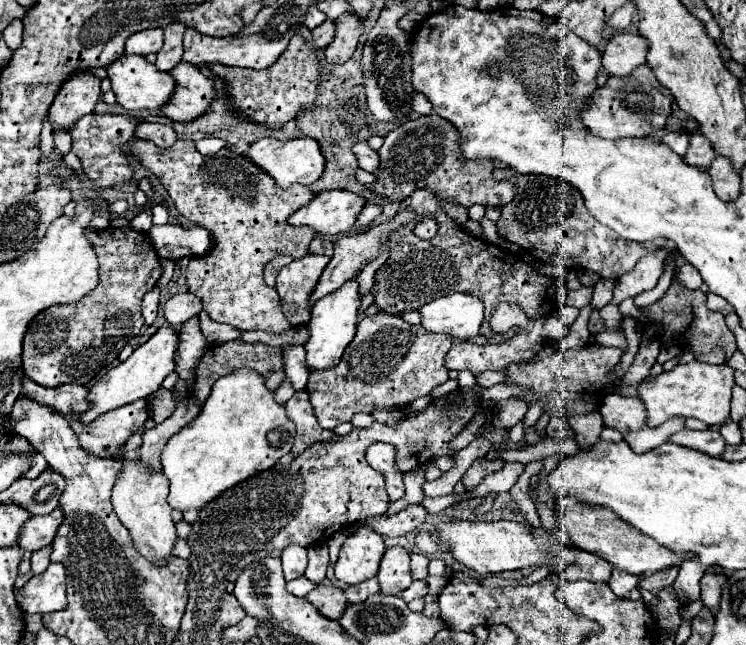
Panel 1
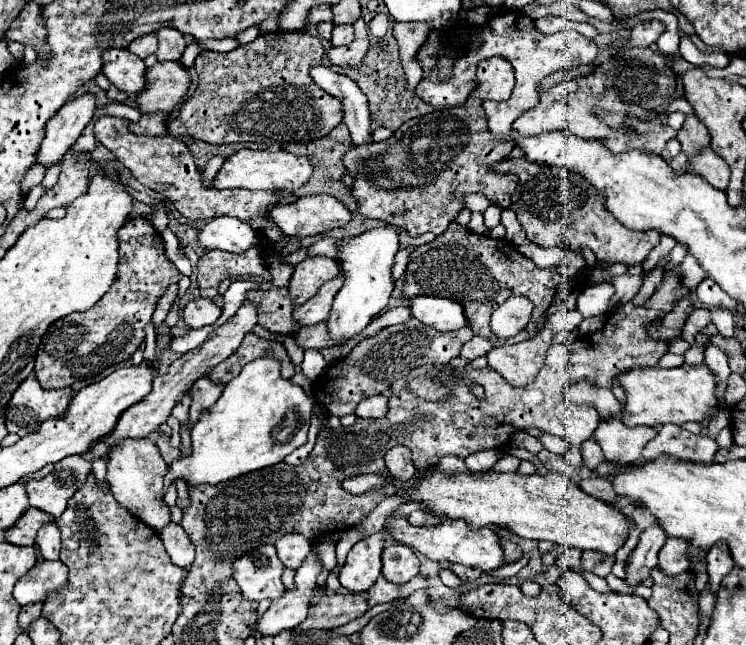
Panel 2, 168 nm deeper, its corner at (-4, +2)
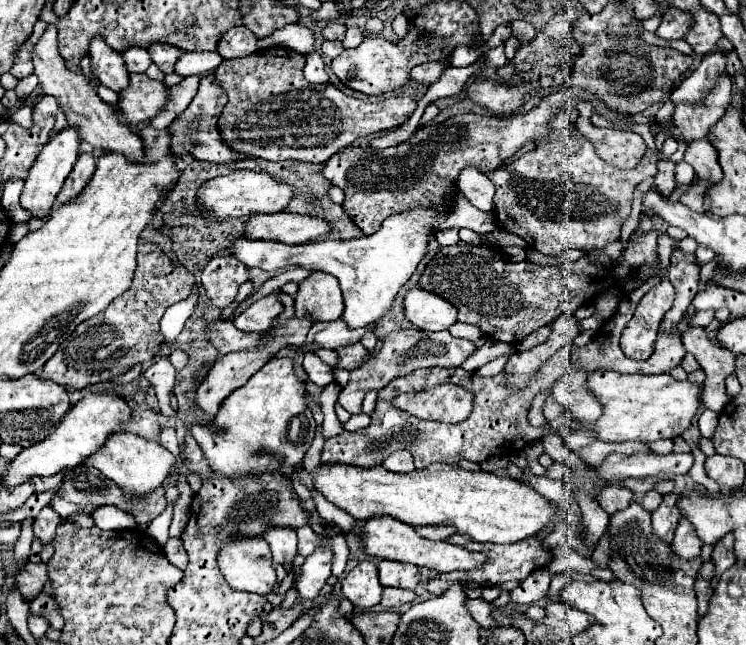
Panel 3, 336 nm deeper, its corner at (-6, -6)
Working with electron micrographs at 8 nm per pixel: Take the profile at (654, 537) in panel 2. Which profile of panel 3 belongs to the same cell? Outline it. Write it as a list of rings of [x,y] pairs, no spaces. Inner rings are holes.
[[[675,492],[663,494],[663,502],[653,512],[653,530],[661,540],[665,540],[669,544],[671,544],[673,532],[681,520],[681,510],[677,510],[677,500],[681,500],[681,496],[683,494],[675,494]]]

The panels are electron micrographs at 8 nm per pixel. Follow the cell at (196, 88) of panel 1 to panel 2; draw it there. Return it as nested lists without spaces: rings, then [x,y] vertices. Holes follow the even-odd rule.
[[[157,62],[153,68],[147,68],[147,86],[145,90],[135,98],[139,104],[139,110],[143,114],[147,112],[165,112],[171,114],[179,102],[185,102],[191,86],[189,70],[179,62]]]

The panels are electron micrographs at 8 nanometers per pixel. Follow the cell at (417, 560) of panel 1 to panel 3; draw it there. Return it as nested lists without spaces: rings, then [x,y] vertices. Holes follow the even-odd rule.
[[[385,588],[383,590],[383,600],[381,606],[385,610],[389,608],[399,608],[403,604],[409,604],[415,600],[415,592],[413,590],[397,590],[397,588]]]

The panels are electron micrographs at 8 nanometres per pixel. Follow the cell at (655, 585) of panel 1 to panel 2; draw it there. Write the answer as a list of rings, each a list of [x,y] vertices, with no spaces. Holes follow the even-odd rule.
[[[667,538],[665,546],[659,552],[657,568],[667,576],[677,576],[689,570],[689,560],[685,556],[685,542],[679,538]]]

